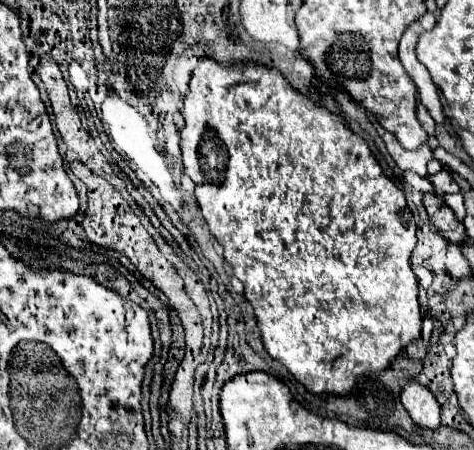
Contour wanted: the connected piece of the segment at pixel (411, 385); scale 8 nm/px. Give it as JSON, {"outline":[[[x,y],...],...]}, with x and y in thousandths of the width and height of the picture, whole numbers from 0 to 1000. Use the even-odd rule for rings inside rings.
{"outline":[[[863,847],[846,864],[846,896],[859,909],[859,918],[867,922],[867,931],[876,936],[876,944],[901,949],[901,953],[926,949],[926,918],[930,918],[926,896],[909,878],[909,869],[892,860],[888,851]]]}

